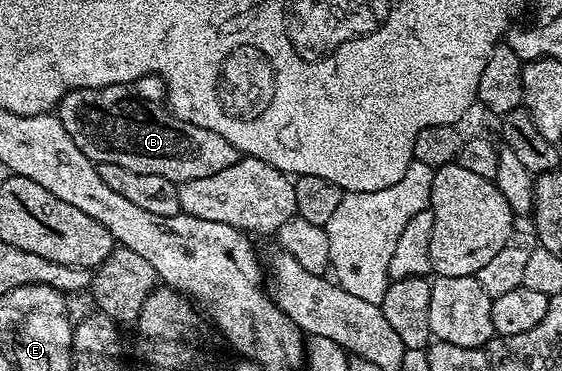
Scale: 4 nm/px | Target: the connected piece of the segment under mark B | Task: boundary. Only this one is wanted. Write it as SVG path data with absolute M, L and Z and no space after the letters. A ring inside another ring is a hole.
M106 86L100 90L70 90L59 101L57 116L65 132L73 136L73 144L77 144L77 148L81 148L81 152L85 152L85 156L89 156L92 162L121 164L121 168L129 168L129 172L149 172L165 176L165 180L176 184L197 180L201 176L213 176L213 172L229 168L241 157L239 149L229 144L225 136L209 132L209 128L197 128L196 125L182 121L162 105L144 105L127 86Z

